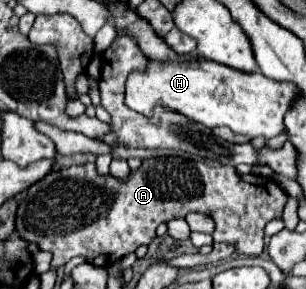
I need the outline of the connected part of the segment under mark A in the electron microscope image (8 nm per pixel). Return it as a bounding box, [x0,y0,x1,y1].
[17,157,287,269]

